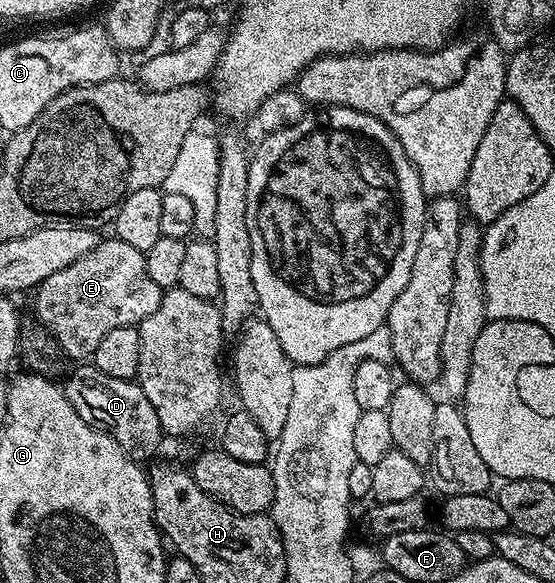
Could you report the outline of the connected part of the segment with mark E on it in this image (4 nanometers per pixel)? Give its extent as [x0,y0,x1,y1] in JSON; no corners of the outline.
[37,238,163,362]

